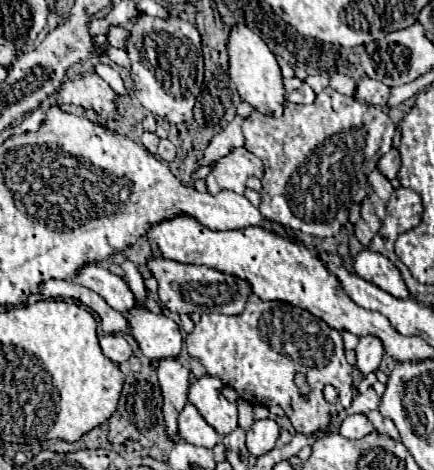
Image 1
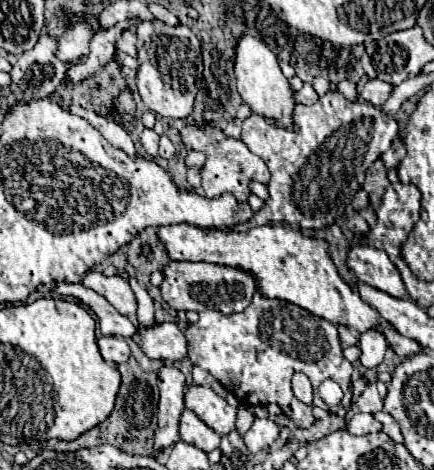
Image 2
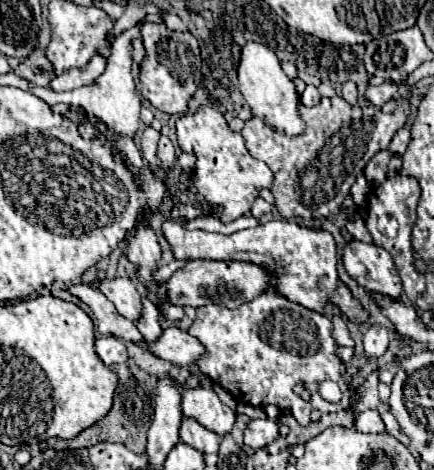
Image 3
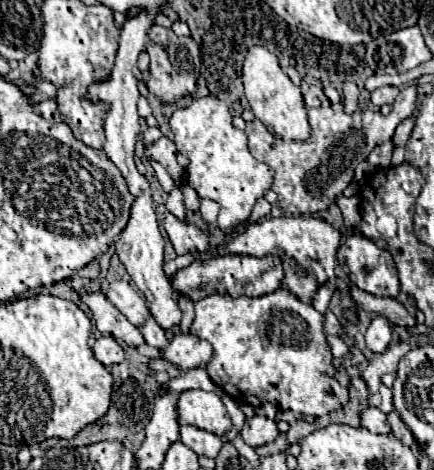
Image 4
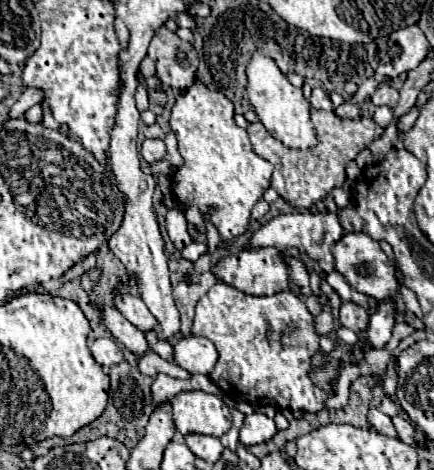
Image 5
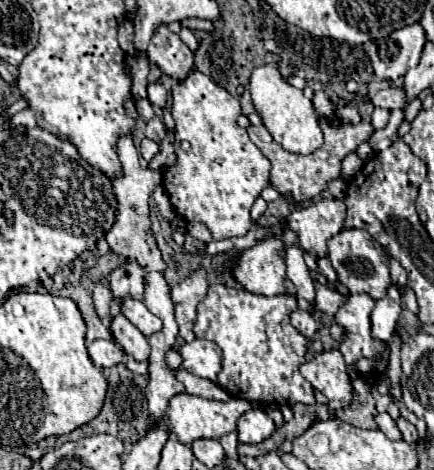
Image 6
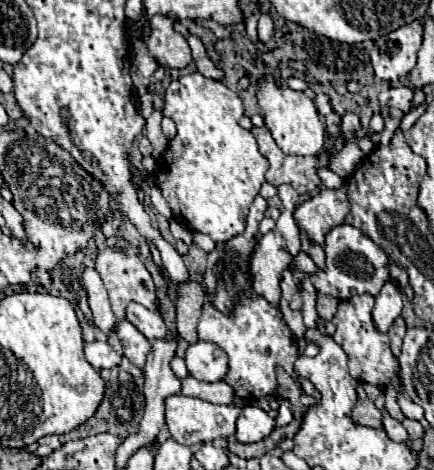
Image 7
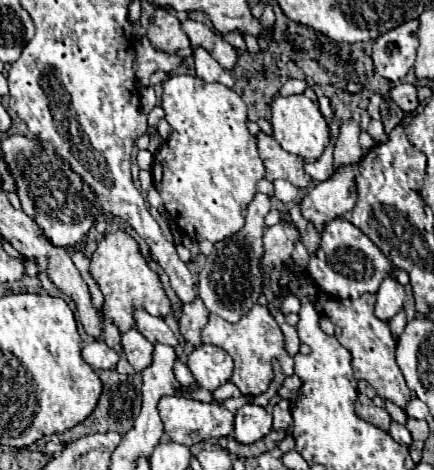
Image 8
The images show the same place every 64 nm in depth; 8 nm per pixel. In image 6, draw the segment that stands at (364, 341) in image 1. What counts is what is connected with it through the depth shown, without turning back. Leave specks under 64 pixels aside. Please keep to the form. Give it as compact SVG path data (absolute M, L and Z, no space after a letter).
M392 284L392 288L388 288L386 296L376 300L376 306L372 310L372 336L378 340L390 340L398 316L402 312L402 300L400 300L400 292L398 286Z

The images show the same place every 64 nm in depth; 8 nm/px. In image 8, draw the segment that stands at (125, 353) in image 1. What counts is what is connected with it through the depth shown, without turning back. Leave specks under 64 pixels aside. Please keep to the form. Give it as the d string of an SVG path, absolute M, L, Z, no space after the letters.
M94 340L94 342L84 344L84 348L82 348L82 358L84 358L94 370L114 368L116 362L118 362L118 354L116 354L112 348L108 348L102 340Z

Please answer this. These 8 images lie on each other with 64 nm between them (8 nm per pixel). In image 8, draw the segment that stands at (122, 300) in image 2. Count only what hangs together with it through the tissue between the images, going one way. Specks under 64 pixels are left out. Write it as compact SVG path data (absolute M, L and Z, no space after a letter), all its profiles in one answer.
M136 310L134 312L136 318L136 328L152 342L152 344L168 344L172 348L178 346L178 338L174 336L174 332L168 328L168 324L158 318L158 316L150 316L144 310Z

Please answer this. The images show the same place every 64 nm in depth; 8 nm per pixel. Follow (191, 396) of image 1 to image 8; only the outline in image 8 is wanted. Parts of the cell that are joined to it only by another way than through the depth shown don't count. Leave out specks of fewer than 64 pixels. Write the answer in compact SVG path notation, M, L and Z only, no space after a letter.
M164 396L160 400L160 418L164 424L164 432L172 442L192 446L198 442L206 442L210 438L228 436L234 430L234 414L218 404L204 404L184 396Z

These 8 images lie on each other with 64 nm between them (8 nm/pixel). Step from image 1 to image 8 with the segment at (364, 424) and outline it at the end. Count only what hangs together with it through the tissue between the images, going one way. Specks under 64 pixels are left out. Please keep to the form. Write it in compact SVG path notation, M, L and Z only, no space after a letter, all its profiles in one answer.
M392 422L388 432L390 432L390 436L392 436L396 442L402 442L404 446L410 446L410 444L412 444L412 436L410 436L410 432L408 432L408 428L406 428L406 426Z

